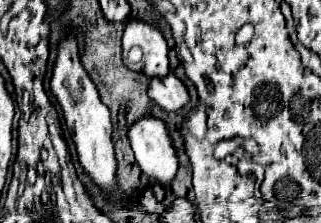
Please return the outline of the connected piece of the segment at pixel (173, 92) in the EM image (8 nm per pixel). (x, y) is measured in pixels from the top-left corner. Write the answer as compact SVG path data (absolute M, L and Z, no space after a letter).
M173 72L163 78L149 80L149 98L155 100L165 112L177 112L189 102L185 84Z

